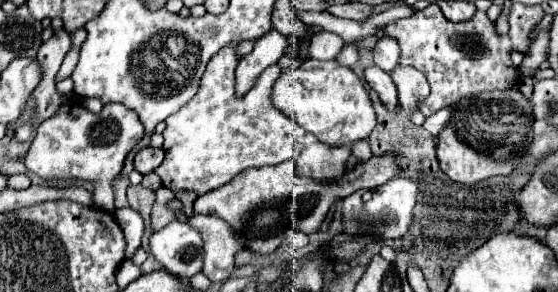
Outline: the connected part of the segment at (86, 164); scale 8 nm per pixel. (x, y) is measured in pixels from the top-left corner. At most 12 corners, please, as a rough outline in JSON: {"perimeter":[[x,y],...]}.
{"perimeter":[[66,102],[38,126],[24,164],[92,180],[96,206],[142,140],[134,110]]}

